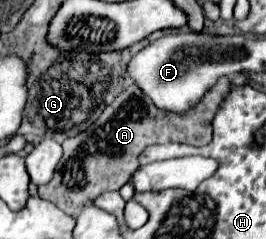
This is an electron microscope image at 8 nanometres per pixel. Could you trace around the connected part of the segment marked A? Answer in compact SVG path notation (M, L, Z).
M220 79L216 87L202 99L202 103L188 113L176 115L154 107L154 103L136 87L124 89L102 115L84 133L70 137L62 143L64 155L54 171L50 183L38 187L38 195L46 201L58 205L64 213L74 215L86 203L94 201L106 191L118 191L130 181L132 173L138 169L138 155L154 143L188 143L188 145L208 145L212 139L212 119L220 109L220 101L226 99L230 91L230 79Z

